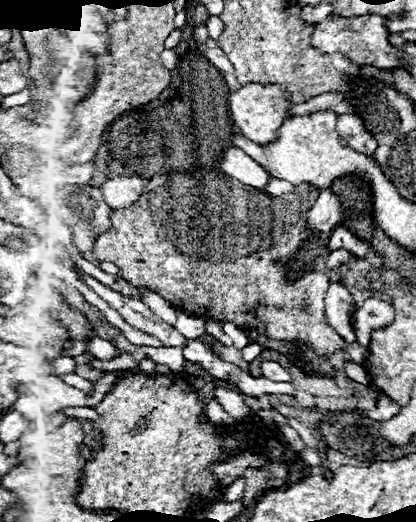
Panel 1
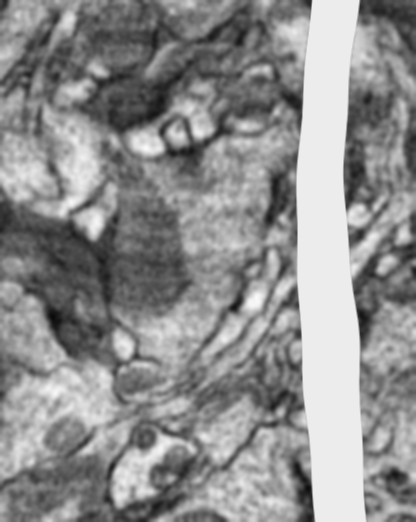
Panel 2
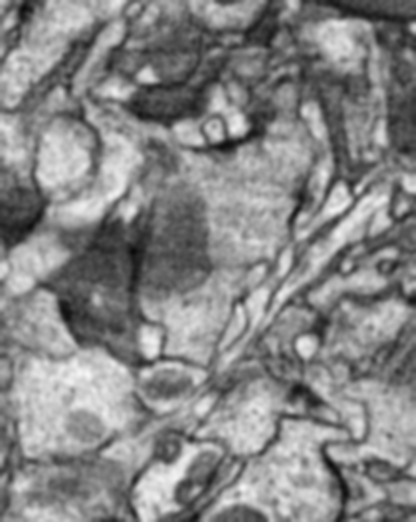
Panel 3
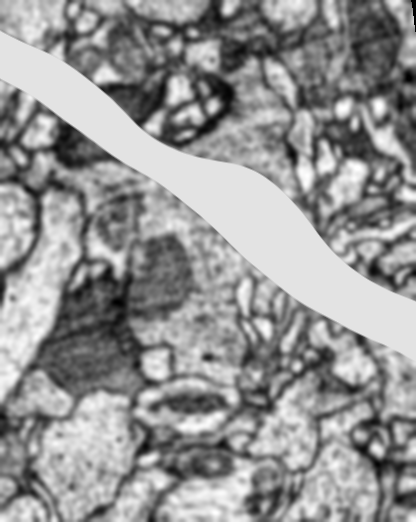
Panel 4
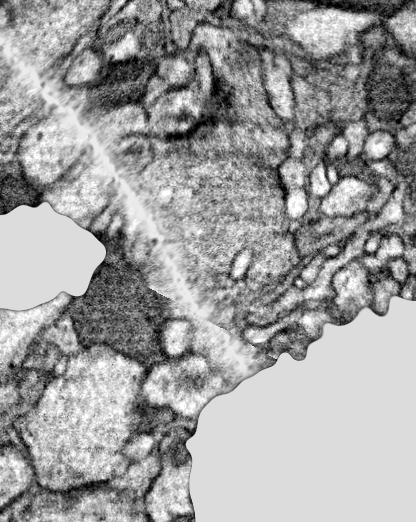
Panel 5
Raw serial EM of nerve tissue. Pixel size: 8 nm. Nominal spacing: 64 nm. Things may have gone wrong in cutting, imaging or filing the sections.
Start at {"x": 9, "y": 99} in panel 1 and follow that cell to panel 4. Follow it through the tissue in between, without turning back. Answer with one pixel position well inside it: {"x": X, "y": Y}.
{"x": 29, "y": 422}

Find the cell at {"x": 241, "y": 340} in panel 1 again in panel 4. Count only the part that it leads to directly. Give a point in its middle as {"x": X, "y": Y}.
{"x": 327, "y": 161}

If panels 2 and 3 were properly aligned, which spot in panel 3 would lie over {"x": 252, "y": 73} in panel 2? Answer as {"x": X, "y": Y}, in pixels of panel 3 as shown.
{"x": 279, "y": 75}

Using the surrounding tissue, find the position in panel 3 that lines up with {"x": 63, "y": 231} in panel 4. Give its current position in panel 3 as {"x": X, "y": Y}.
{"x": 116, "y": 167}

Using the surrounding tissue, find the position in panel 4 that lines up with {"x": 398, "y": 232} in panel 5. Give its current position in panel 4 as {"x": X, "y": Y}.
{"x": 410, "y": 207}

